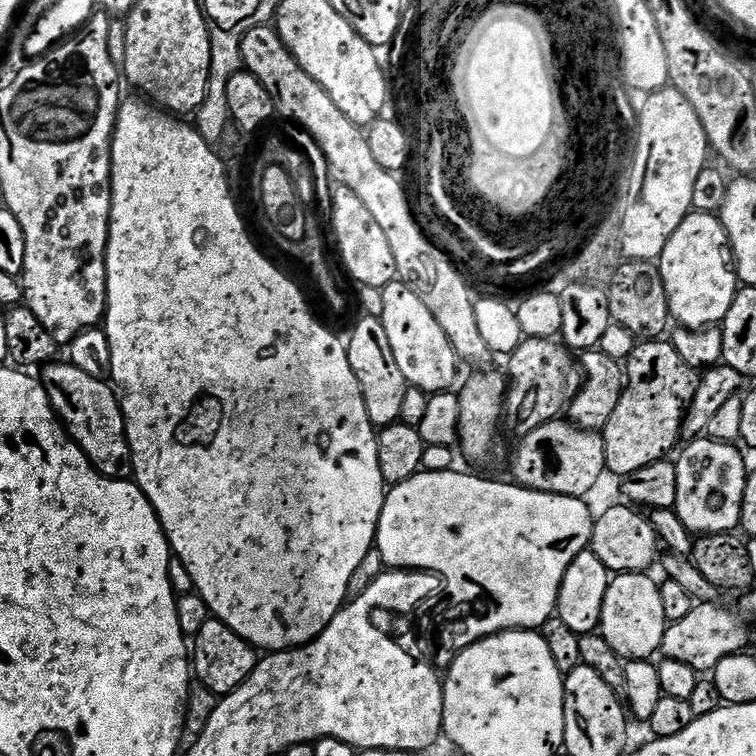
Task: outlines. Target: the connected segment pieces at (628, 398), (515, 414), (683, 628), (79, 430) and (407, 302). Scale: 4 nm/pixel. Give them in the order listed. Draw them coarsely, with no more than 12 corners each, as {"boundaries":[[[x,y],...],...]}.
{"boundaries":[[[667,339],[637,343],[602,430],[629,476],[677,451],[697,373]],[[521,339],[502,421],[516,438],[565,415],[582,368],[559,339]],[[719,603],[669,623],[663,659],[711,673],[743,653],[748,628]],[[49,362],[50,406],[88,461],[132,476],[117,393],[70,362]],[[397,278],[380,321],[408,385],[449,391],[458,357],[426,302]]]}

